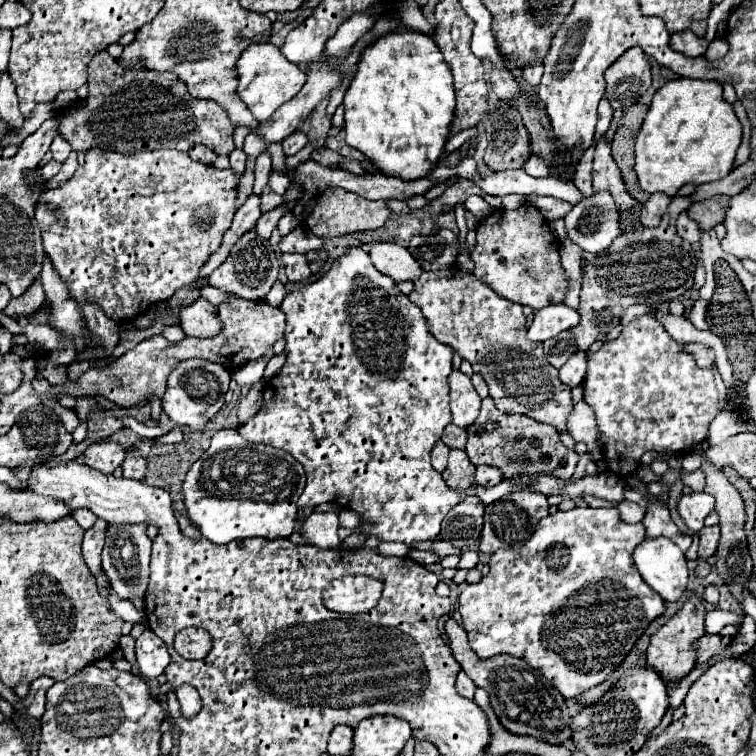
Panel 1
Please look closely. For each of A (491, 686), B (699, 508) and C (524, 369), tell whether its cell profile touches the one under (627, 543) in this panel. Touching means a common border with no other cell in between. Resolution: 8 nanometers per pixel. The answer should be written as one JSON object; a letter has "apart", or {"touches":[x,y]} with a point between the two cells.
{"A":{"touches":[513,656]},"B":"apart","C":"apart"}

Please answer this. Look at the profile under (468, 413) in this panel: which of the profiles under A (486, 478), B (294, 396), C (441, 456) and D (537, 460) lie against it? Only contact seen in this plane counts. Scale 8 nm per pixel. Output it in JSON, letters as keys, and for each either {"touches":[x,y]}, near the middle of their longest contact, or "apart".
{"A":"apart","B":{"touches":[448,395]},"C":"apart","D":{"touches":[477,415]}}

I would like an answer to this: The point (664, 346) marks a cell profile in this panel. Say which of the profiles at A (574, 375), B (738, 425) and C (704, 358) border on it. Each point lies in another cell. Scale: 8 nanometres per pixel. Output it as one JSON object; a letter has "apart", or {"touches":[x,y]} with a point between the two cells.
{"A":{"touches":[586,369]},"B":{"touches":[709,424]},"C":{"touches":[694,358]}}

